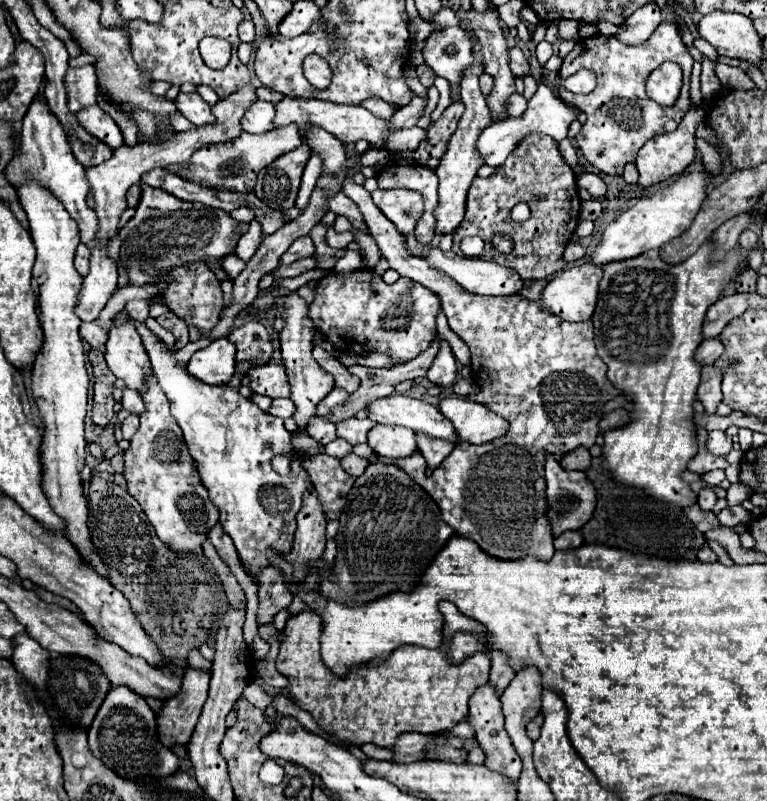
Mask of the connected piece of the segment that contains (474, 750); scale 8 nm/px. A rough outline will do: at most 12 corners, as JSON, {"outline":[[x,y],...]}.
{"outline":[[466,740],[468,762],[484,764],[486,754],[478,742]]}

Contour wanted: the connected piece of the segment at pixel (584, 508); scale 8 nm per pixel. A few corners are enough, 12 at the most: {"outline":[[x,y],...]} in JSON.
{"outline":[[546,458],[554,536],[578,530],[596,508],[584,472]]}

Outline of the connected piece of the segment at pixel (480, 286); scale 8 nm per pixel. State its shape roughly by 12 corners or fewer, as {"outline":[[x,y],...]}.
{"outline":[[416,238],[408,250],[426,258],[468,292],[512,296],[524,286],[512,268],[428,250]]}

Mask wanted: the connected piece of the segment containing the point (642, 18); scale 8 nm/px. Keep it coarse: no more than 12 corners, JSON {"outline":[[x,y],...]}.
{"outline":[[656,4],[638,8],[614,34],[622,44],[644,44],[662,22]]}

